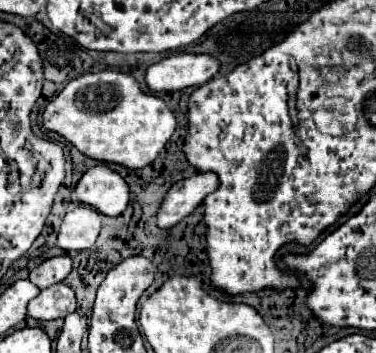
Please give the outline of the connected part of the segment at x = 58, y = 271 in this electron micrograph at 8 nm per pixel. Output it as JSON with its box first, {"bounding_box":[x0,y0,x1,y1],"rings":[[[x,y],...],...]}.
{"bounding_box":[30,255,72,289],"rings":[[[60,255],[60,257],[52,257],[46,259],[42,265],[38,265],[36,269],[30,271],[30,281],[38,287],[38,289],[46,289],[54,283],[60,283],[66,279],[66,275],[72,269],[72,259],[68,255]]]}

